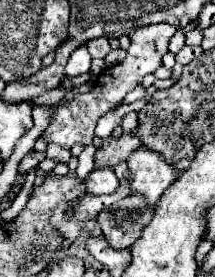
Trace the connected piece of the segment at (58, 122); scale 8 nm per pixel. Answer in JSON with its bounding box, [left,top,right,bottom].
[45,25,177,149]

